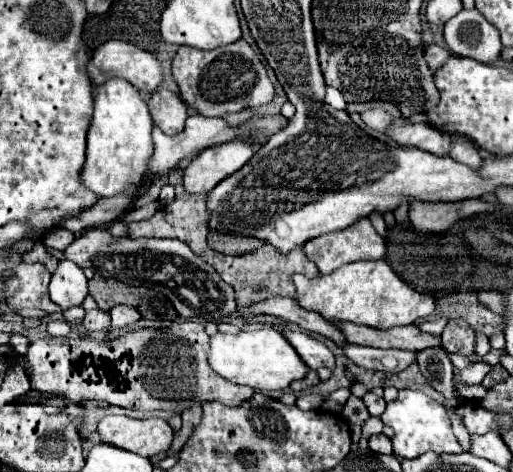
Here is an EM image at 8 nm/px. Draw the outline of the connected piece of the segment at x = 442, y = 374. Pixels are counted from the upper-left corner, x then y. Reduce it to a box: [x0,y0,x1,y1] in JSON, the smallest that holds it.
[418,347,458,407]

